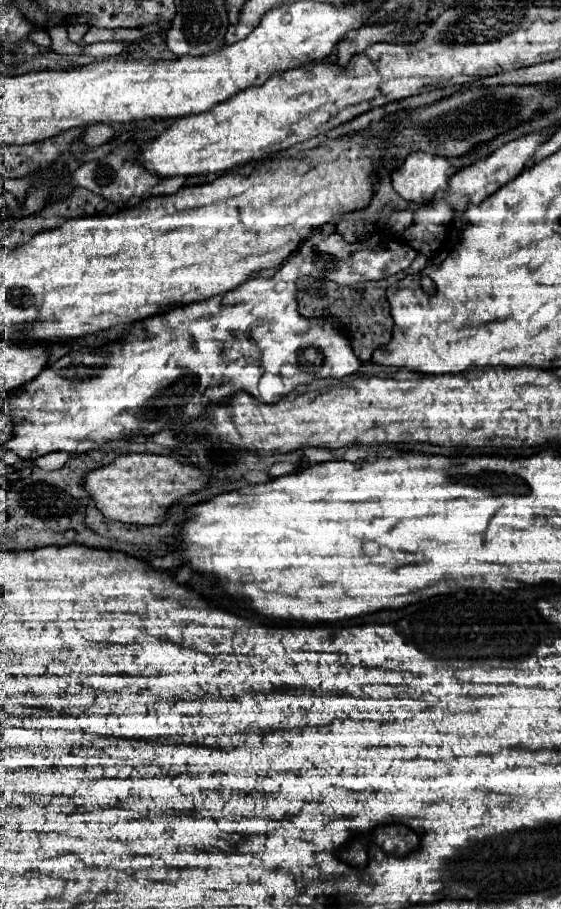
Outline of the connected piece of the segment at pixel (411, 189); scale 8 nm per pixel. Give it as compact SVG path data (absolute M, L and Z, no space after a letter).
M412 152L400 170L392 172L394 190L408 202L428 203L436 190L446 189L450 162L442 156Z

